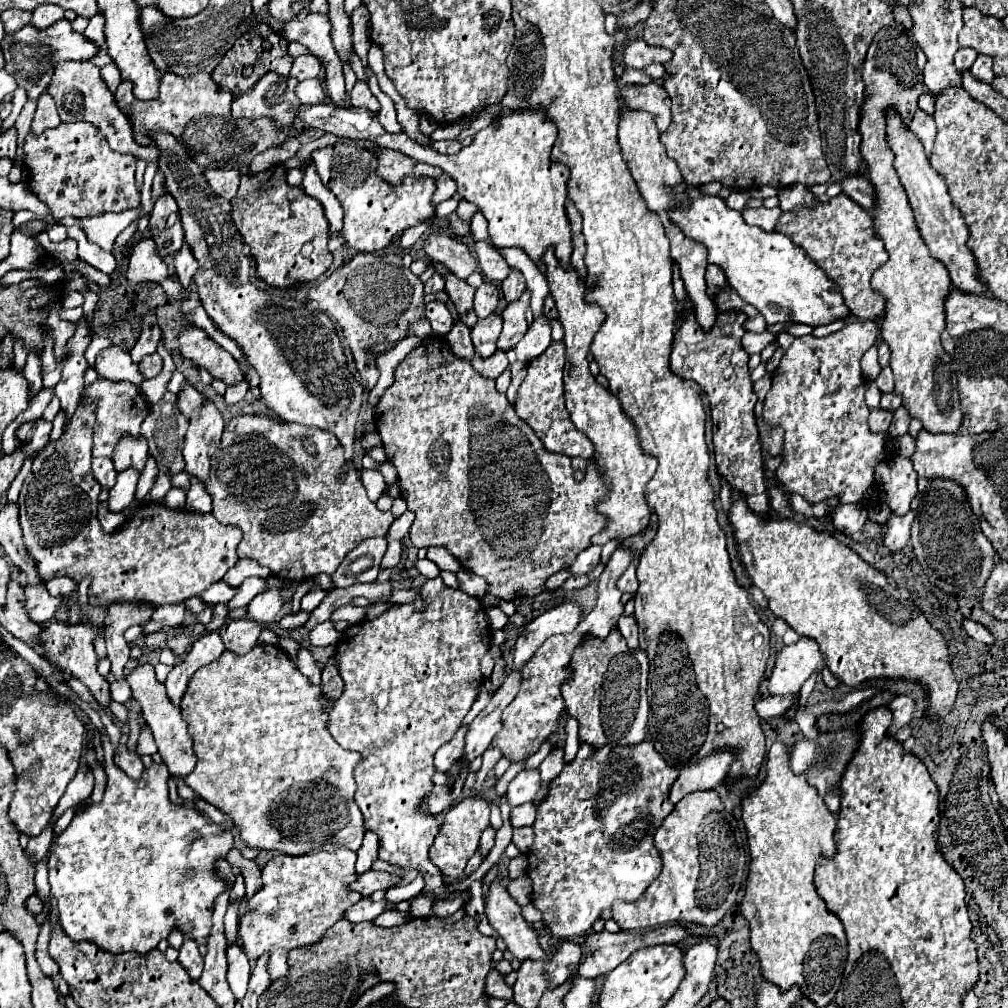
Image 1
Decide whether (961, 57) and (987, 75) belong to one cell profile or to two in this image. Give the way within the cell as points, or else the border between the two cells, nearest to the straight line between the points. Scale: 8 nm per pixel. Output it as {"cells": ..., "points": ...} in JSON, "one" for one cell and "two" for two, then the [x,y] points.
{"cells":"two","points":[[970,70],[970,67],[973,65],[973,62],[975,62],[978,55]]}

